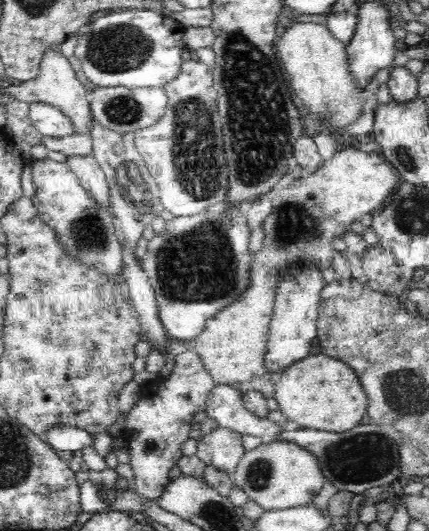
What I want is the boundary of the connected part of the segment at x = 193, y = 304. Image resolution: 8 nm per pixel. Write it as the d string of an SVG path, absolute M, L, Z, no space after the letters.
M254 197L242 201L227 201L217 207L204 209L188 217L176 217L166 221L164 231L155 233L147 241L146 252L141 264L150 278L157 295L159 316L170 338L175 340L194 340L208 320L219 311L243 298L251 282L251 263L255 253L250 249L250 227L246 218Z

